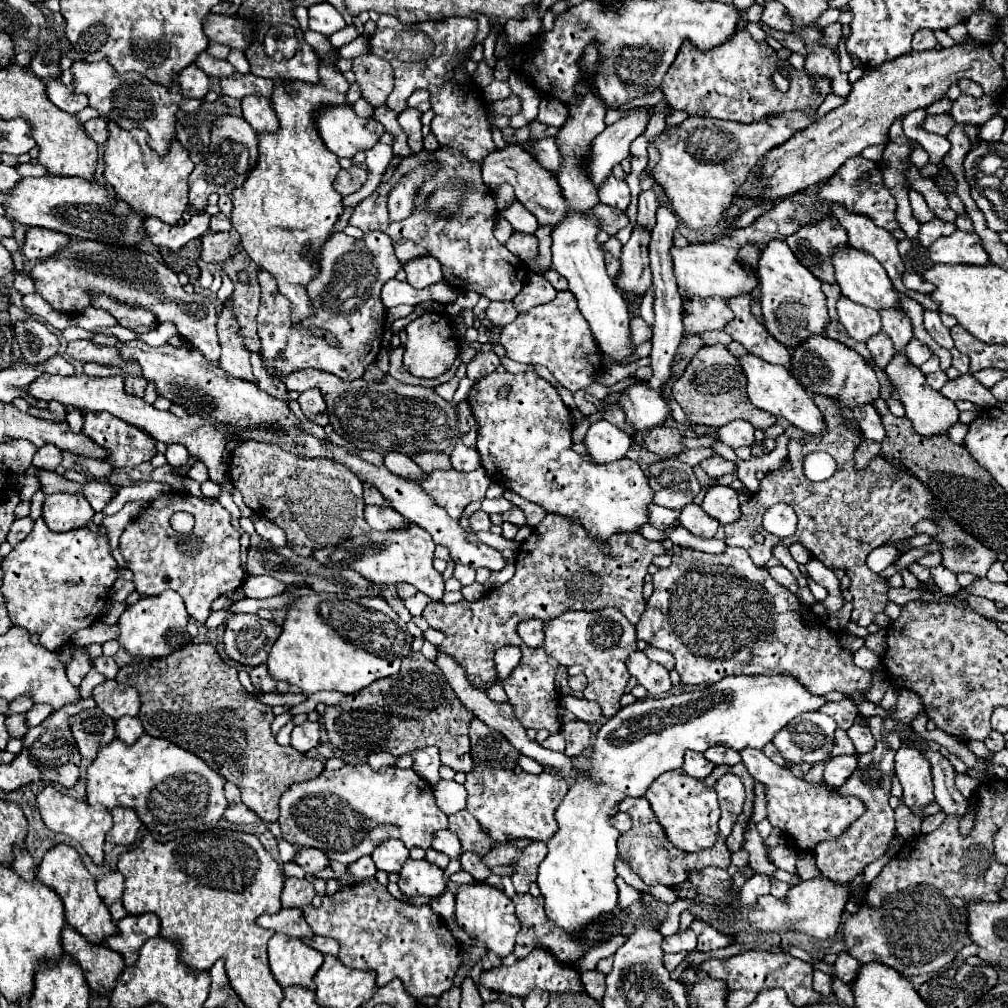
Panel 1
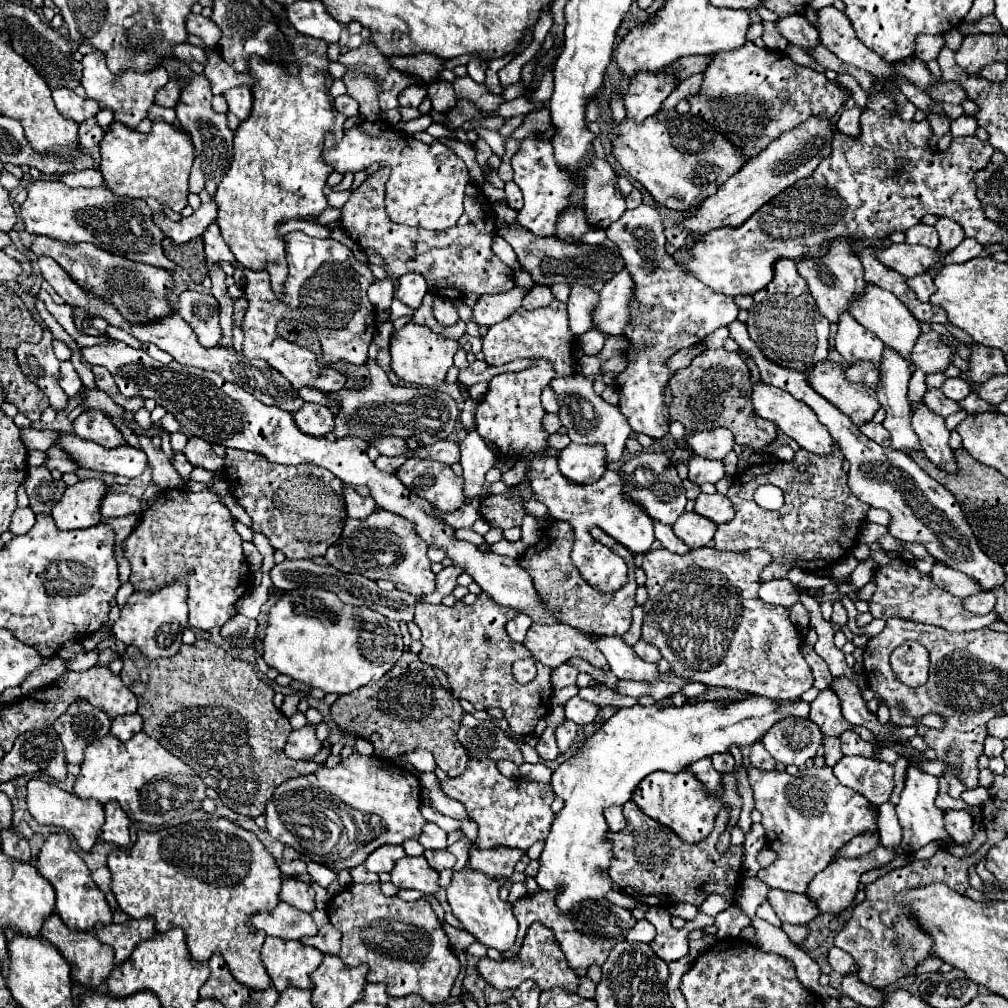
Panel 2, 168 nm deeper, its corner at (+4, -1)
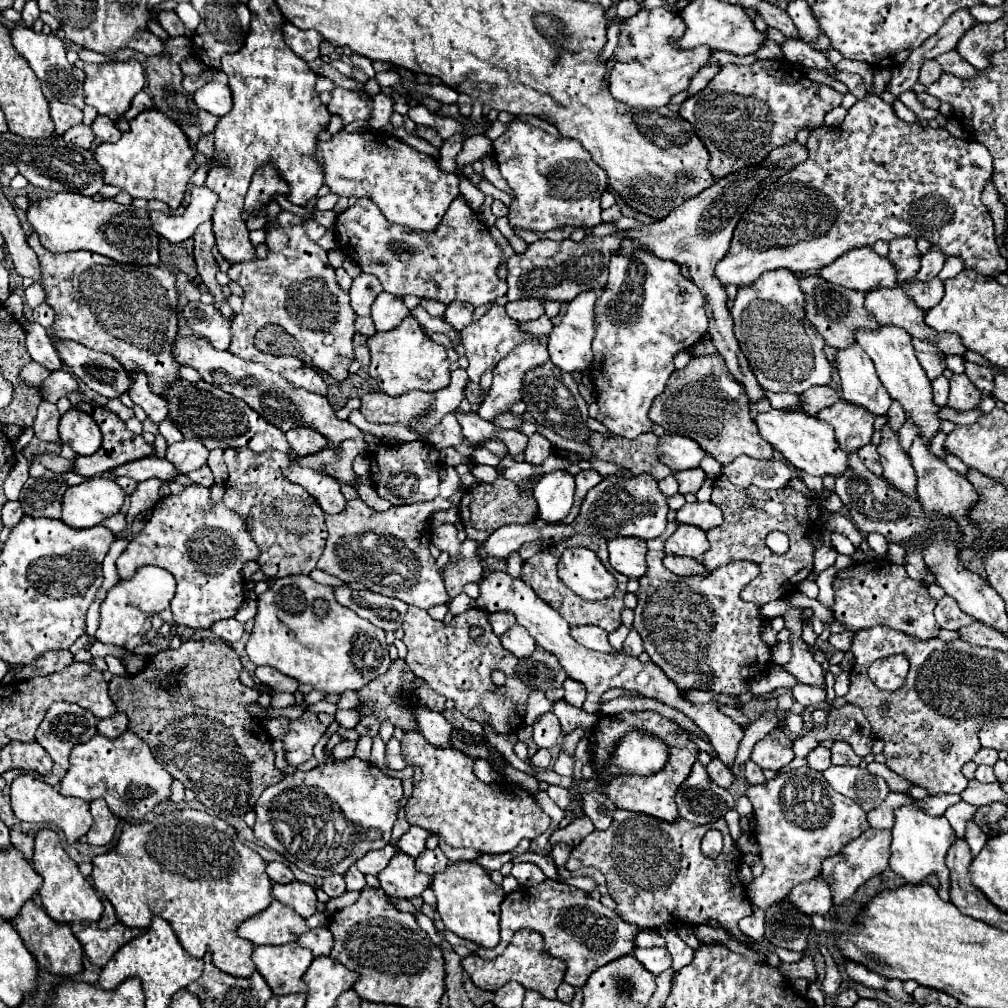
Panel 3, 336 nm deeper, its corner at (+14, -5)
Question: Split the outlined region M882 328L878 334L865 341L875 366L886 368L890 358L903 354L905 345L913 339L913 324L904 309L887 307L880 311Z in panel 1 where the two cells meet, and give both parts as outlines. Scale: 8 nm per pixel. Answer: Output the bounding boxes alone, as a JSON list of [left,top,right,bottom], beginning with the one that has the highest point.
[[880,307,913,354],[865,330,895,368]]

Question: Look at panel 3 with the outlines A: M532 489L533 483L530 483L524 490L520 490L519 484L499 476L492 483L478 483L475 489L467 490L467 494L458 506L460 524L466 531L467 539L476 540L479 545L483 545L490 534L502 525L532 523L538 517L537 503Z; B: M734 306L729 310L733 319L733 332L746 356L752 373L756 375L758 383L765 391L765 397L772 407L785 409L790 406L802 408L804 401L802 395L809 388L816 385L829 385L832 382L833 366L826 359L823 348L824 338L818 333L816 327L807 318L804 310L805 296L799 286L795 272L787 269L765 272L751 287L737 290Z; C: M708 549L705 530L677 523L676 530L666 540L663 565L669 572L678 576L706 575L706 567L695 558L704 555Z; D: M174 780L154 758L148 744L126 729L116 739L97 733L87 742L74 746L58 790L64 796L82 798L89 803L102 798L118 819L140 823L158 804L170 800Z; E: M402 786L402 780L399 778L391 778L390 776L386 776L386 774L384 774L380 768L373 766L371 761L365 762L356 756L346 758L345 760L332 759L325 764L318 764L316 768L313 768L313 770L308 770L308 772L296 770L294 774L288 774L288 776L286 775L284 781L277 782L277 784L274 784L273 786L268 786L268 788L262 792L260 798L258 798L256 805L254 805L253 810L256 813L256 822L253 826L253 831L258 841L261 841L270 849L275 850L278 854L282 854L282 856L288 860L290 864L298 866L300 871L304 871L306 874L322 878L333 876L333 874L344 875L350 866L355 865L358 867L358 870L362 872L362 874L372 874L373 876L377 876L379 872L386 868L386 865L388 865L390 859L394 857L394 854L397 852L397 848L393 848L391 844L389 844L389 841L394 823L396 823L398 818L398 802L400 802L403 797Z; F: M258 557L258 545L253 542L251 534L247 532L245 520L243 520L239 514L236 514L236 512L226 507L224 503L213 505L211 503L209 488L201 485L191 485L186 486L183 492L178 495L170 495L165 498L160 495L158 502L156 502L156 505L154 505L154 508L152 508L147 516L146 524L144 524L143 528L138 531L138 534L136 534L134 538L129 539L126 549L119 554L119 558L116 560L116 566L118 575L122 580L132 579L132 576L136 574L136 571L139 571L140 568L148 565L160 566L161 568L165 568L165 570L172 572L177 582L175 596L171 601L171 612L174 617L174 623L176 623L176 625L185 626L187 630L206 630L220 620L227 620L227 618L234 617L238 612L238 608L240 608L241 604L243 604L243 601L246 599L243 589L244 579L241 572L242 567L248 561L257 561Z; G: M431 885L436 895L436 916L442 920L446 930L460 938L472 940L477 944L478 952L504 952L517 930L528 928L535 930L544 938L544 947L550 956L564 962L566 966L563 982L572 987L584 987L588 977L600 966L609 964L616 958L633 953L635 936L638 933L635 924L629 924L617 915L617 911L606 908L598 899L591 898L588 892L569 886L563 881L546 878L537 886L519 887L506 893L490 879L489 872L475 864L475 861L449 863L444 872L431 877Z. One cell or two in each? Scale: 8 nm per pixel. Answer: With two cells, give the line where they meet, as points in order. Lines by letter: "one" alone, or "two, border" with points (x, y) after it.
A: one
B: two, border (765, 391), (788, 391), (798, 393), (801, 396)
C: two, border (665, 554), (688, 555), (694, 559)
D: one
E: two, border (388, 844), (378, 849), (369, 850), (355, 864)
F: one
G: two, border (507, 893), (501, 901), (498, 915), (500, 928), (498, 943), (490, 948), (479, 947)

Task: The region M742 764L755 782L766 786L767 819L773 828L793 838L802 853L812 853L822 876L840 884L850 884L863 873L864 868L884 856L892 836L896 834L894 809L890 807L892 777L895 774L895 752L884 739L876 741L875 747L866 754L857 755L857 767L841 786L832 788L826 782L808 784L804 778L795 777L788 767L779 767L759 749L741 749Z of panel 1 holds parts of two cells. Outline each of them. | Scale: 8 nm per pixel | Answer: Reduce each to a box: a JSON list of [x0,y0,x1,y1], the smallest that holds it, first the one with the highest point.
[[811,739,896,884],[739,747,864,853]]

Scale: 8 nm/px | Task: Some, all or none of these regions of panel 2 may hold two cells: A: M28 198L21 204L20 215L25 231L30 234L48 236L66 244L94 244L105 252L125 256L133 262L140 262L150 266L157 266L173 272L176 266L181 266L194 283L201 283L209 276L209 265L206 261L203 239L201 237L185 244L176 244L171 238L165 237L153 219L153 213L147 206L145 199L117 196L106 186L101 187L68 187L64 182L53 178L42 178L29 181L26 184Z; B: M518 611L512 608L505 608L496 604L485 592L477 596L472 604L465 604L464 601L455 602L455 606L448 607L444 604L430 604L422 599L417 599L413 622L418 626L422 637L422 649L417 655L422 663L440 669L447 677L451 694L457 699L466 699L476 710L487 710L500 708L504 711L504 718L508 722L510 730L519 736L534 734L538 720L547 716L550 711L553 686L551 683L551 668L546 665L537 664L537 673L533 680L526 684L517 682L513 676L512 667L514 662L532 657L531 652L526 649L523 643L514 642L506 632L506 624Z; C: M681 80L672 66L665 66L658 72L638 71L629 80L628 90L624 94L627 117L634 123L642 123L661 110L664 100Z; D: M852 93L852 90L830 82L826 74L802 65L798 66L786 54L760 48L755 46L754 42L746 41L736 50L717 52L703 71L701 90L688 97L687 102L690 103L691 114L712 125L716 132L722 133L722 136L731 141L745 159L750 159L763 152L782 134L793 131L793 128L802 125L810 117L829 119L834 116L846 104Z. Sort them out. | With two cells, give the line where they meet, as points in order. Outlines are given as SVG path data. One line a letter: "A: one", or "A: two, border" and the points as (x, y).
A: two, border (165, 237), (161, 241), (163, 253), (177, 265)
B: one
C: one
D: one

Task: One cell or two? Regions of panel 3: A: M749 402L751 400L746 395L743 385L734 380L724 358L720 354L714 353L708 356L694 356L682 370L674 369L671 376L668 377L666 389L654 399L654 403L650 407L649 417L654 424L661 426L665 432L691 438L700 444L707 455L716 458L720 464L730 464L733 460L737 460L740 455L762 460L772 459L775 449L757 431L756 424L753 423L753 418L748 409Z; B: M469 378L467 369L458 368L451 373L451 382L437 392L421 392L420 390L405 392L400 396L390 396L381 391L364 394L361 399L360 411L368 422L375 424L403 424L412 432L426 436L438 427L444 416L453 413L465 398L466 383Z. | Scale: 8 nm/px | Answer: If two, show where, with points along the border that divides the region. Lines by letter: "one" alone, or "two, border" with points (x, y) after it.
A: one
B: one

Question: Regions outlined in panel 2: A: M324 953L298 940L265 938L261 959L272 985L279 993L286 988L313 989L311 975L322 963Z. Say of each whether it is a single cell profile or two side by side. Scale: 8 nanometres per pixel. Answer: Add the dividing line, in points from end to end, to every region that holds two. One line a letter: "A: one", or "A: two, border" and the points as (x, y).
A: one

